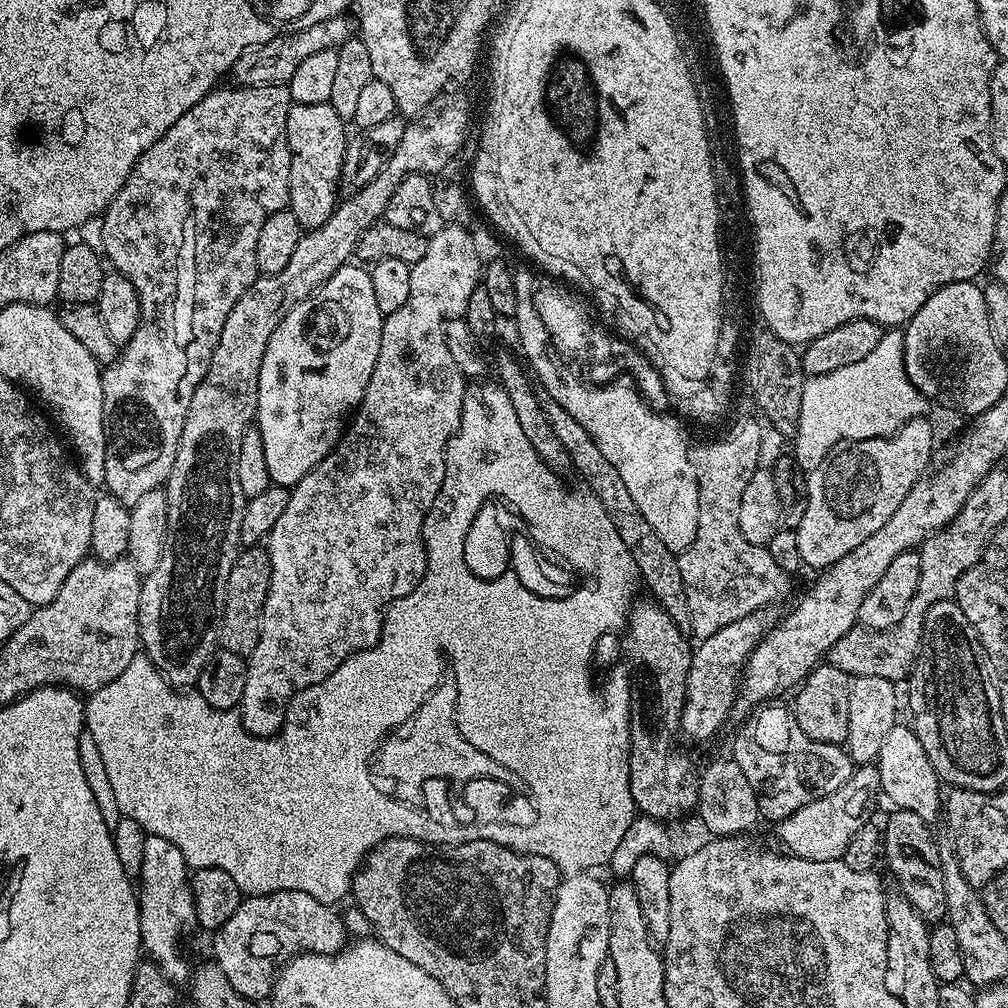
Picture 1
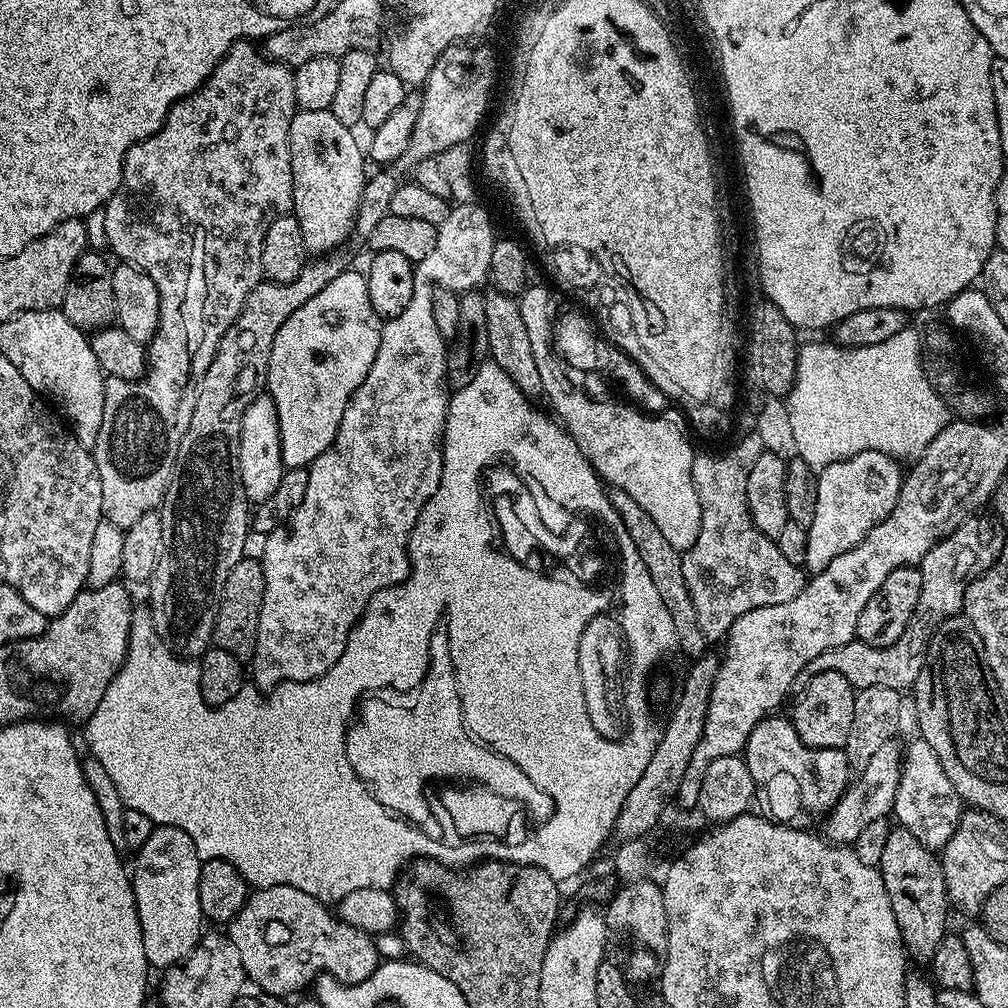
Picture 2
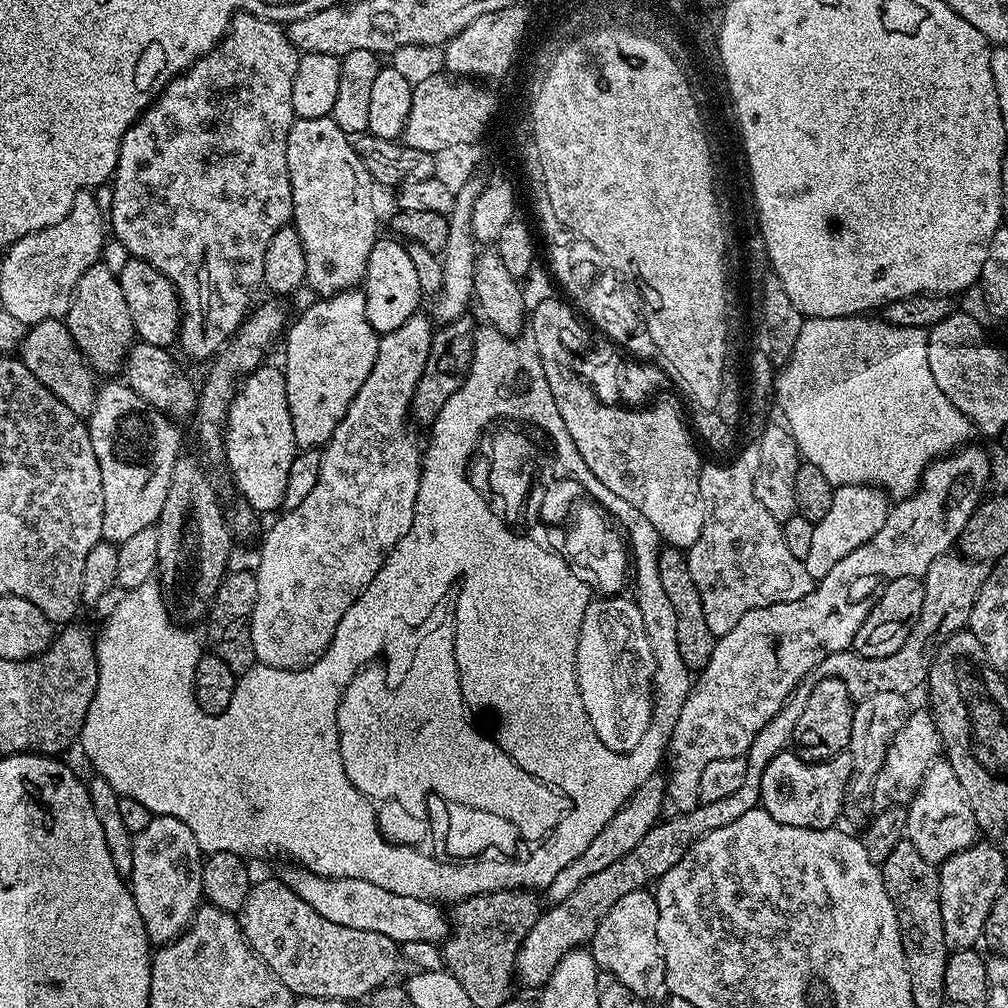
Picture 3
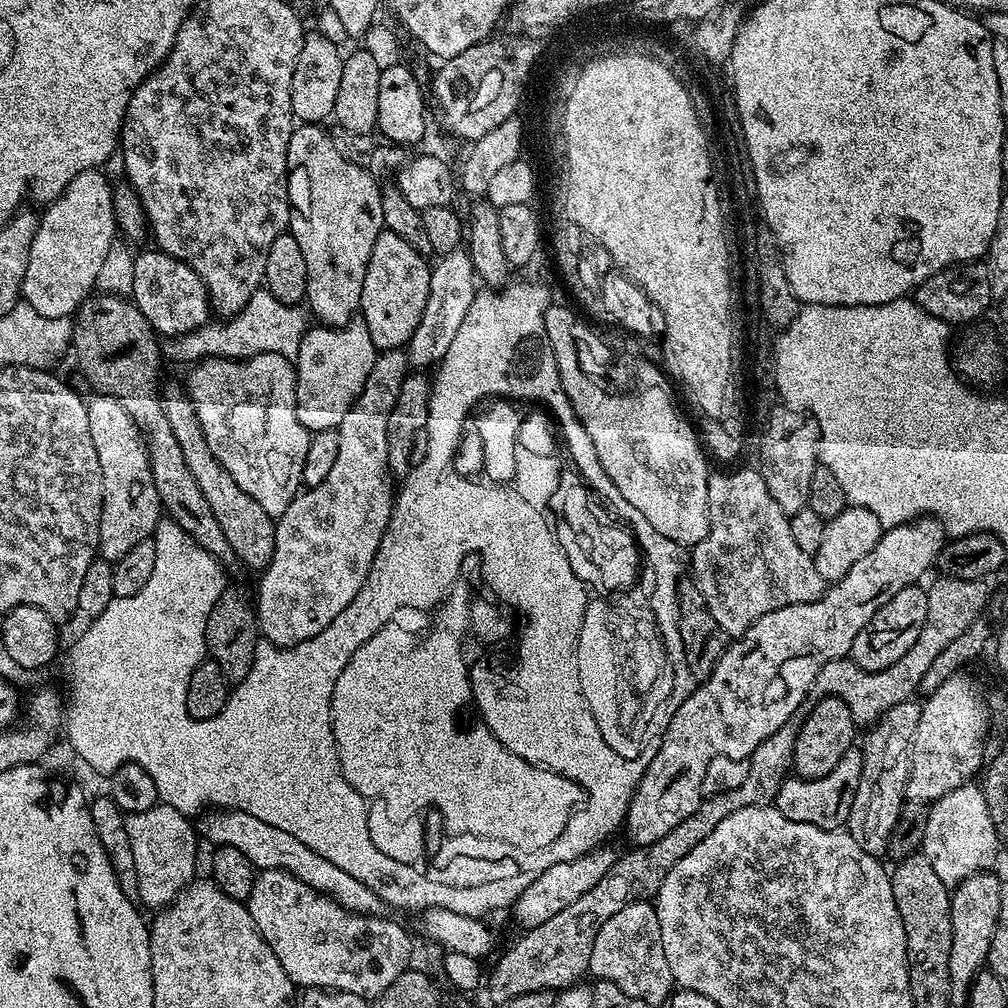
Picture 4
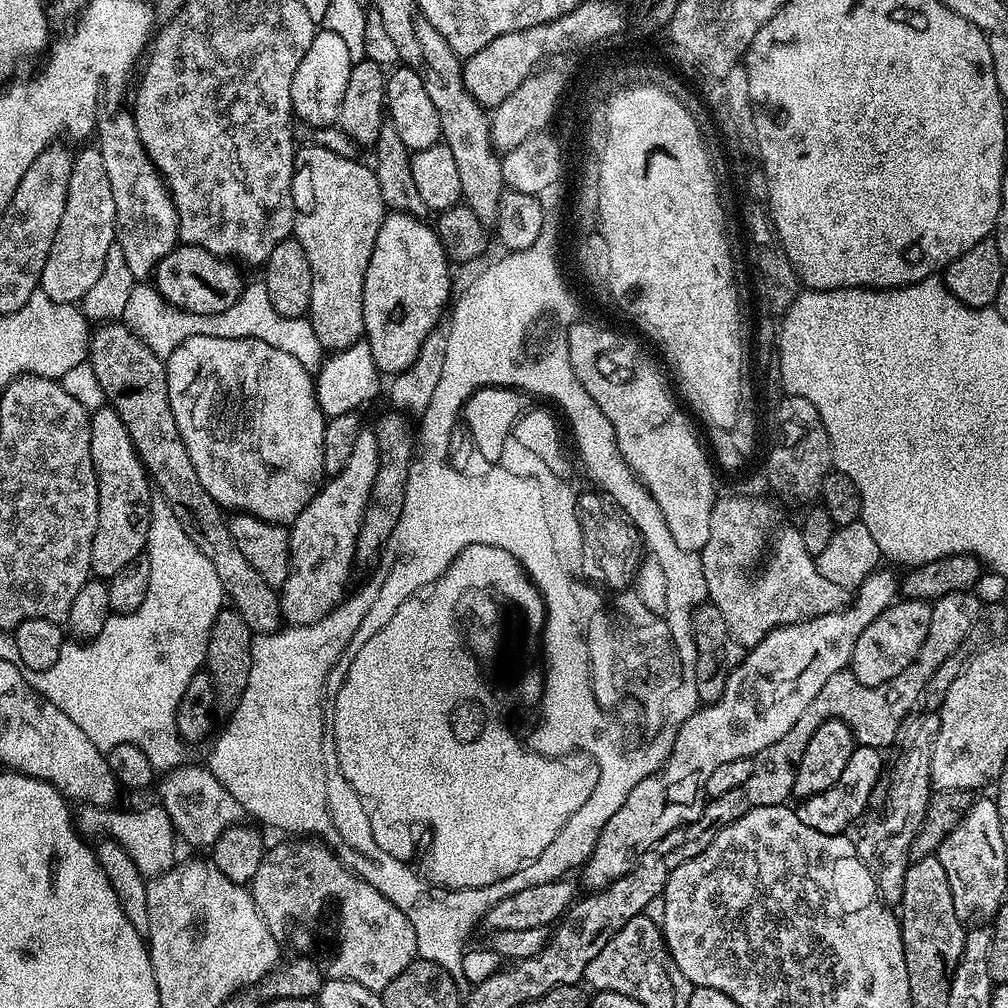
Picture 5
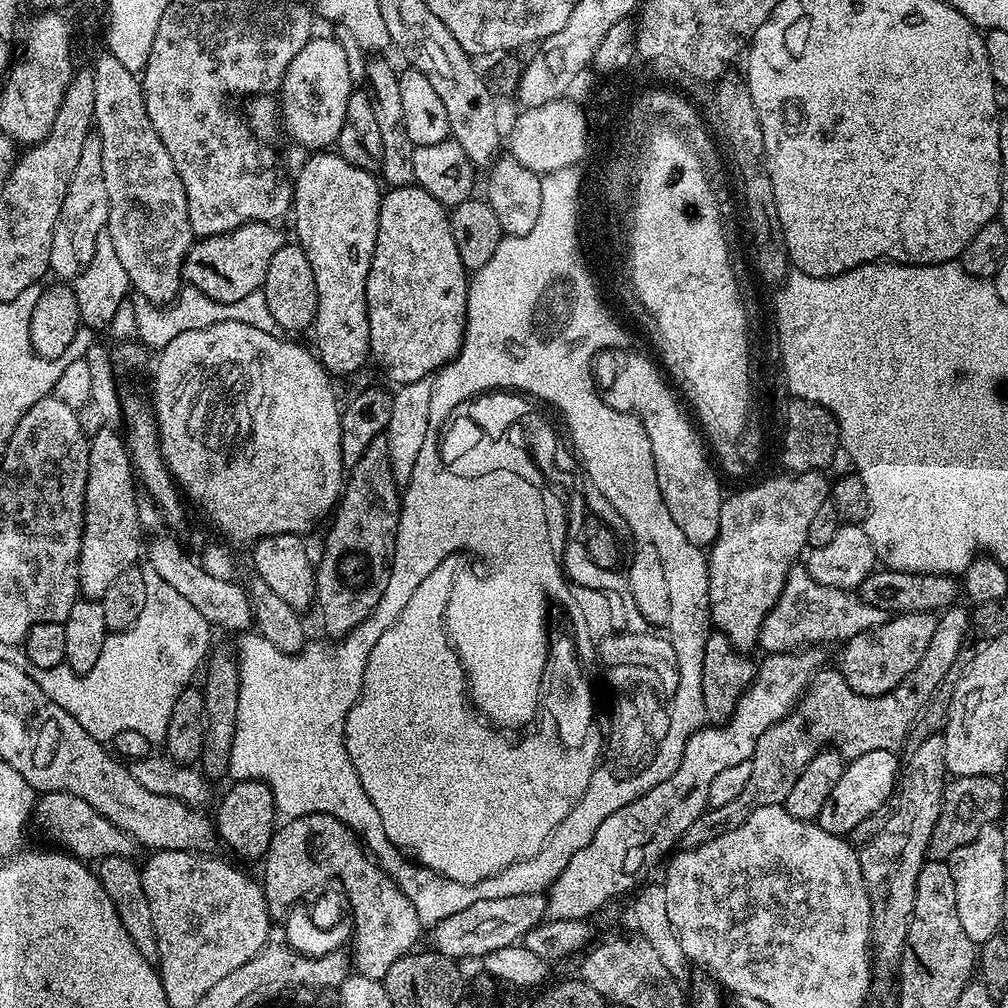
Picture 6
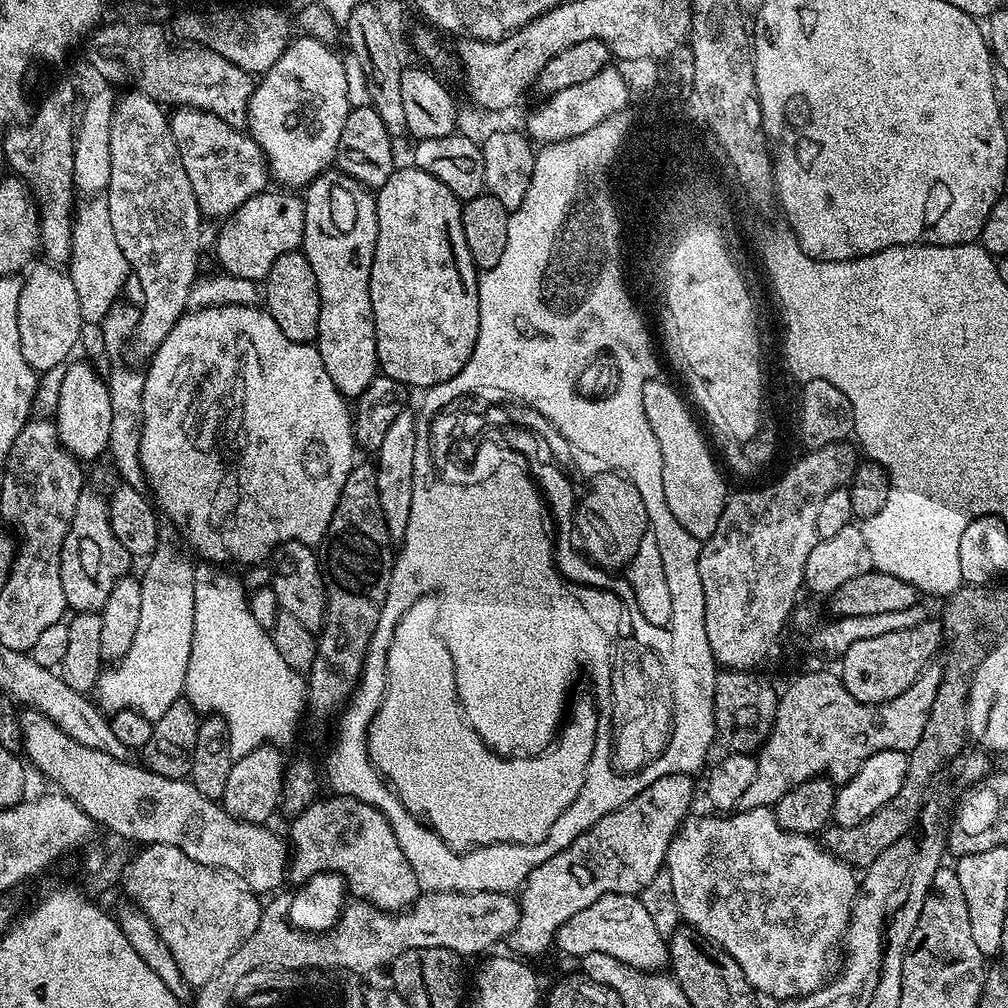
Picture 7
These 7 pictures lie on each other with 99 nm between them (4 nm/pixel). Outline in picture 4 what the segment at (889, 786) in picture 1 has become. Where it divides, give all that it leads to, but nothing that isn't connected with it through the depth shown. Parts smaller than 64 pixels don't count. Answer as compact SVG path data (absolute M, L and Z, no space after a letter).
M969 782L950 790L950 794L932 801L927 814L919 851L926 862L934 866L934 874L942 878L948 889L951 890L966 878L987 872L993 867L991 864L1000 852L1002 837L996 831L996 823L986 806L984 791L979 783Z

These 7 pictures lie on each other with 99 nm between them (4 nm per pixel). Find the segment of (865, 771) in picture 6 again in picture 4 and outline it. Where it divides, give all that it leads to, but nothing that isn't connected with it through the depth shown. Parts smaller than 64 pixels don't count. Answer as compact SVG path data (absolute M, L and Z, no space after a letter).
M854 746L842 754L838 766L830 770L822 778L804 780L795 774L789 775L780 784L774 806L790 822L806 822L810 826L818 826L822 830L840 830L847 825L850 806L854 806L854 794L858 794L858 781L862 778L863 747Z

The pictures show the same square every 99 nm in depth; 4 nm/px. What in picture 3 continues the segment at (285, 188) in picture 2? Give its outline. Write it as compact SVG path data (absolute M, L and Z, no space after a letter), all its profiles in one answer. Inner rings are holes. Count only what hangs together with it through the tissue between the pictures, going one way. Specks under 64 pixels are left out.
M237 12L232 17L231 24L228 25L228 31L225 32L224 37L216 43L216 45L209 50L204 56L194 61L186 71L180 73L178 76L174 76L172 80L163 88L152 101L150 107L142 113L138 119L132 123L130 130L126 130L126 134L122 138L120 143L120 153L118 154L118 162L116 163L116 174L110 181L110 189L112 188L112 212L110 208L110 232L114 237L114 240L121 243L122 246L128 251L129 257L145 260L150 262L150 266L154 266L162 274L166 274L166 278L170 278L170 282L176 287L177 294L180 295L180 311L182 313L180 318L180 334L178 337L178 348L181 348L186 355L192 360L204 360L215 357L216 353L232 339L232 336L237 330L240 329L240 324L244 321L246 313L253 307L254 299L252 295L256 291L261 291L264 282L264 263L266 262L266 246L270 246L270 238L274 238L274 234L278 234L280 228L285 227L291 221L292 218L292 187L290 186L290 170L288 169L288 163L286 162L286 142L288 141L288 135L292 129L292 122L294 119L294 113L292 110L292 87L294 86L294 74L298 70L298 62L300 61L301 53L296 51L295 46L290 42L285 25L274 20L263 20L260 16L255 16L249 12ZM119 383L99 385L92 411L86 417L94 458L98 458L98 470L102 470L102 537L107 543L117 546L159 521L162 506L166 506L166 494L170 490L174 466L182 456L180 432L176 429L179 427L172 417L136 396L127 383Z

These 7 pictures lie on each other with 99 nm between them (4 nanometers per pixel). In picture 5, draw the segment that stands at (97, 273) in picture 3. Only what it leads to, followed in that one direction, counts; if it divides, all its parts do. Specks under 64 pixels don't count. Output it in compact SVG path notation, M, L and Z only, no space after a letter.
M104 322L91 329L88 337L87 367L92 367L92 376L96 379L98 387L104 391L104 396L109 400L111 411L119 416L126 426L132 439L132 445L137 458L144 465L151 487L159 495L166 498L170 510L178 518L182 530L190 537L190 542L195 540L229 540L230 530L225 513L218 502L202 490L202 482L198 482L198 474L194 471L194 464L190 462L190 454L186 454L186 446L182 436L178 434L178 426L174 426L174 414L170 410L170 398L166 386L166 364L130 331L127 325L121 322Z

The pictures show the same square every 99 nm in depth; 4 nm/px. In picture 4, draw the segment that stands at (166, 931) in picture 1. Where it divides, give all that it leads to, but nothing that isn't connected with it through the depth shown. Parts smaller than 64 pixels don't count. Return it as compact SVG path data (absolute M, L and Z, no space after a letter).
M157 802L150 810L127 813L124 824L130 838L131 853L134 854L135 869L138 870L139 903L151 910L168 907L172 899L197 875L198 832L193 821L174 810L174 806Z

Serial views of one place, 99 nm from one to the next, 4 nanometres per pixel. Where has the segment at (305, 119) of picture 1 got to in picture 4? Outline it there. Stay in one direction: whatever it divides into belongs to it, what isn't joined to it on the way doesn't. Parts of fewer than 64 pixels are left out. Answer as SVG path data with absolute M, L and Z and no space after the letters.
M300 122L292 130L288 147L288 201L292 204L290 234L306 258L306 304L311 315L316 315L321 325L342 328L359 313L370 250L374 250L378 234L385 231L382 188L380 184L376 185L378 180L375 175L348 162L339 153L331 135L320 128L323 127L316 122Z

